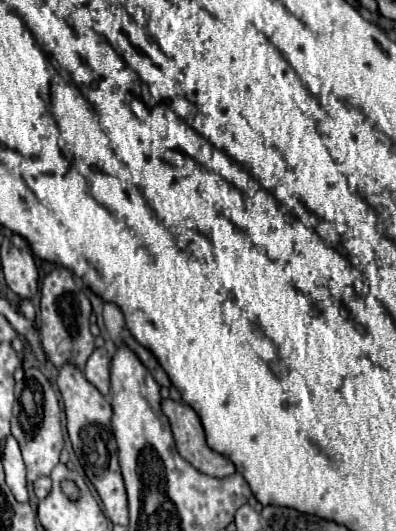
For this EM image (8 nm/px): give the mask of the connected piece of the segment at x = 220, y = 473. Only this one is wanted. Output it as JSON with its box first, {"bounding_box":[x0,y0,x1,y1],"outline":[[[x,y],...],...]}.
{"bounding_box":[162,399,236,477],"outline":[[[162,399],[162,413],[170,421],[178,453],[198,471],[210,477],[228,477],[236,471],[232,461],[228,461],[228,457],[212,451],[206,445],[200,417],[190,405],[182,401]]]}

